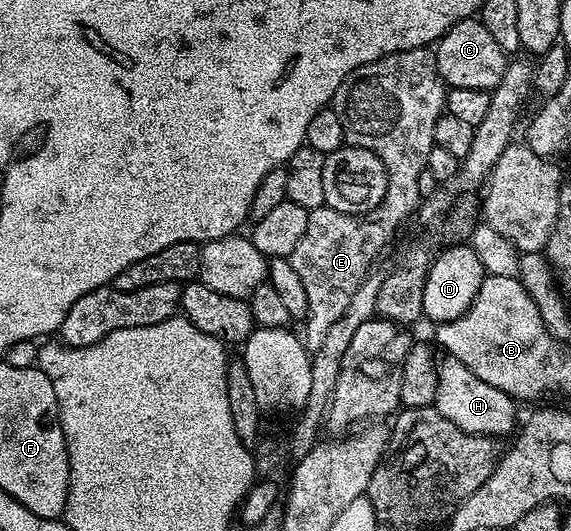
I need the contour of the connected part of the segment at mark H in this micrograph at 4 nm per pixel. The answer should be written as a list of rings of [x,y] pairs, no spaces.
[[[447,355],[439,358],[436,370],[438,391],[434,408],[446,419],[450,419],[454,427],[462,427],[462,431],[467,433],[478,433],[482,437],[493,439],[500,439],[503,433],[511,434],[517,428],[516,407],[518,405],[514,398],[506,395],[506,391],[498,391],[498,387],[478,379],[478,375],[470,371],[470,367],[458,363],[458,359]]]

